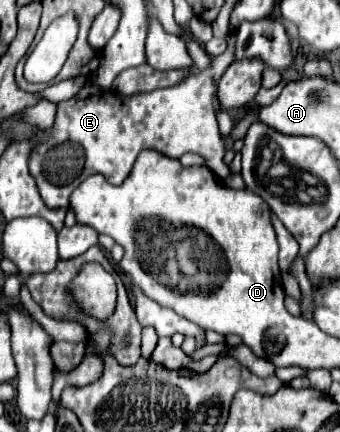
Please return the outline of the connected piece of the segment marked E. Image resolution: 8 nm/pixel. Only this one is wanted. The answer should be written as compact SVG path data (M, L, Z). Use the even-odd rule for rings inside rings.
M228 35L228 49L212 59L210 69L200 71L192 67L192 73L174 87L132 97L108 91L106 99L104 91L94 85L86 85L72 99L58 103L56 123L50 131L42 131L42 135L34 137L38 147L30 159L30 173L36 179L46 207L70 209L72 191L96 173L104 175L110 183L120 185L128 177L138 153L146 147L168 157L196 153L204 157L208 169L222 181L230 177L232 171L224 161L226 145L218 129L212 93L214 79L220 79L226 67L234 61L234 41L236 37Z

